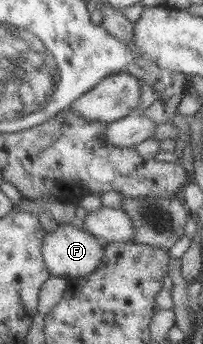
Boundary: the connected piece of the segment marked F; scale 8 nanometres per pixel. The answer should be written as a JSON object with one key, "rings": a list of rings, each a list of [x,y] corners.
{"rings":[[[58,224],[49,234],[44,234],[41,254],[49,275],[65,276],[69,280],[84,277],[96,271],[103,259],[103,245],[97,237],[86,230],[78,230],[71,224]]]}

